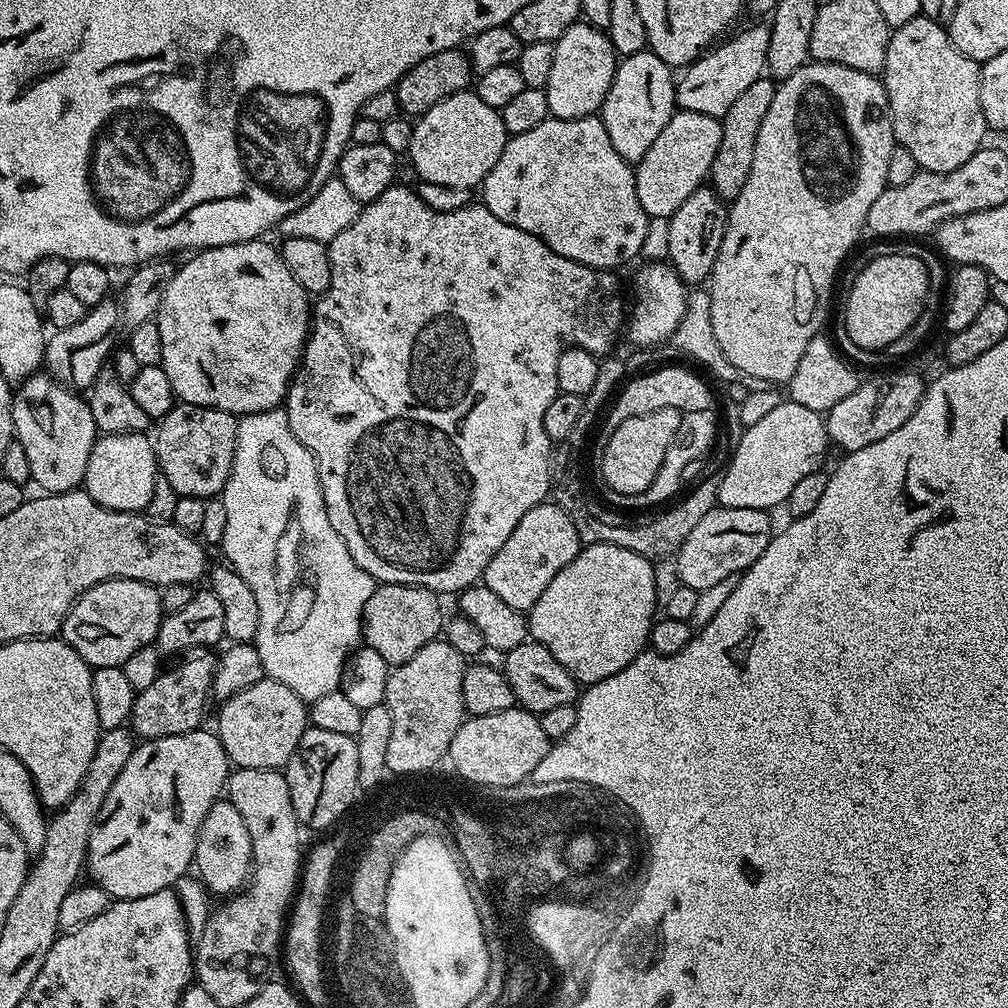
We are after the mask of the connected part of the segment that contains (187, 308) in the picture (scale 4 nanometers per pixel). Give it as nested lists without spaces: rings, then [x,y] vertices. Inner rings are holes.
[[[257,238],[241,244],[197,251],[177,267],[160,310],[154,319],[162,334],[162,362],[177,401],[214,410],[226,410],[237,418],[281,407],[292,375],[304,354],[310,327],[310,294],[286,270],[279,251]]]

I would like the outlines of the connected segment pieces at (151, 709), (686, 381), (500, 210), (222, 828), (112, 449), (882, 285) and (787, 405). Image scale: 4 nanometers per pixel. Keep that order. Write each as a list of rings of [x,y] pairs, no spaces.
[[[196,650],[177,668],[161,671],[151,686],[136,693],[130,728],[141,741],[170,738],[174,734],[197,731],[204,720],[204,707],[212,696],[212,681],[216,679],[217,657],[208,650]]]
[[[656,368],[645,376],[636,376],[630,380],[615,393],[610,404],[612,409],[608,408],[603,413],[604,425],[600,428],[601,437],[607,438],[610,434],[614,434],[614,430],[618,430],[618,426],[622,426],[626,418],[638,418],[638,414],[650,414],[663,408],[673,408],[683,414],[690,410],[710,410],[716,408],[718,404],[712,397],[711,386],[698,373],[691,372],[688,368]]]
[[[599,115],[583,116],[577,120],[549,118],[542,122],[542,126],[534,126],[534,130],[526,130],[526,134],[509,136],[508,144],[502,150],[502,158],[498,158],[498,162],[494,162],[494,170],[490,170],[490,174],[484,179],[482,191],[484,191],[482,203],[485,208],[490,210],[490,214],[494,214],[494,218],[502,218],[502,222],[510,222],[510,226],[518,226],[518,230],[526,230],[526,234],[534,234],[534,238],[546,242],[546,246],[550,246],[550,250],[562,254],[562,258],[570,258],[574,262],[585,264],[591,268],[620,270],[623,264],[628,264],[632,259],[640,256],[642,241],[646,238],[646,226],[650,217],[646,214],[646,210],[642,210],[642,202],[638,202],[636,174],[633,165],[624,160],[622,154],[618,154],[618,150],[614,150],[614,142],[610,142],[610,134],[606,134],[606,126]]]
[[[227,798],[216,800],[214,806],[210,806],[206,818],[202,818],[202,826],[198,830],[196,839],[194,868],[198,873],[198,879],[204,883],[204,887],[213,897],[231,897],[239,893],[250,879],[252,870],[250,830],[246,830],[246,822],[242,822],[242,814],[234,810],[234,806]]]
[[[145,433],[104,434],[96,439],[90,450],[82,488],[98,506],[119,512],[143,513],[150,502],[150,494],[154,494],[157,475],[156,451]]]
[[[891,254],[876,258],[870,262],[856,278],[851,288],[847,289],[848,301],[844,304],[844,328],[848,331],[848,340],[860,348],[876,348],[885,350],[890,342],[901,338],[910,330],[916,319],[929,307],[930,287],[926,266],[918,258],[910,258],[901,254]]]
[[[782,400],[742,433],[730,464],[718,482],[717,503],[723,508],[772,510],[778,504],[783,505],[799,479],[823,467],[826,448],[830,446],[823,415],[789,400]]]

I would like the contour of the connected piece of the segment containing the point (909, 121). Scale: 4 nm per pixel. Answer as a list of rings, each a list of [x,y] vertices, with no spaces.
[[[915,16],[906,22],[906,26],[895,29],[889,35],[882,73],[888,95],[888,110],[892,114],[896,143],[914,154],[917,169],[926,172],[958,170],[958,166],[962,166],[962,162],[966,162],[966,158],[970,158],[985,143],[984,132],[987,133],[989,127],[982,114],[980,69],[977,61],[966,58],[966,54],[954,46],[948,37],[947,27],[934,22],[929,16]]]

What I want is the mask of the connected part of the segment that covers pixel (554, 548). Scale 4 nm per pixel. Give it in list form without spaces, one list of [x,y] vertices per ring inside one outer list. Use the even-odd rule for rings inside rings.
[[[545,502],[534,506],[534,510],[526,510],[522,522],[514,526],[514,534],[506,538],[502,550],[490,558],[490,566],[486,566],[482,577],[482,583],[502,602],[514,606],[514,610],[527,613],[542,598],[542,590],[550,586],[554,574],[562,570],[581,550],[578,530],[571,521],[570,514],[560,505],[553,502]]]

